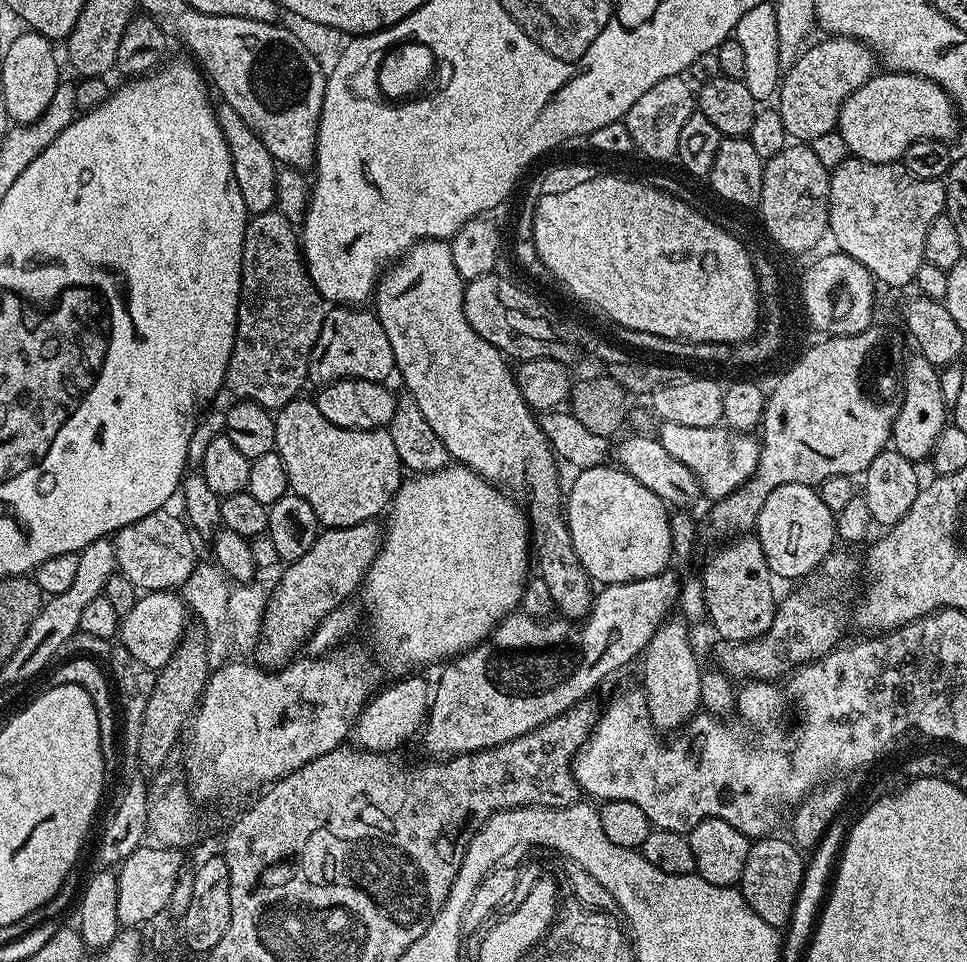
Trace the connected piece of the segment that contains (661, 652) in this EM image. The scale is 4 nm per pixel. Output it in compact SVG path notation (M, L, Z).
M669 618L650 638L642 653L644 660L644 697L650 710L652 725L661 733L672 734L684 727L701 707L700 674L702 664L696 661L696 652L688 641L689 625L680 618Z

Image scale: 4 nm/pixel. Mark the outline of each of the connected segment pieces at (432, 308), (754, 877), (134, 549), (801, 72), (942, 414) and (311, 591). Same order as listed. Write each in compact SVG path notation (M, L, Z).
M420 240L417 244L413 244L399 260L395 261L379 277L376 290L374 293L374 311L376 317L382 322L382 330L386 330L386 338L390 338L390 350L394 350L394 362L396 363L396 372L398 376L404 379L407 395L414 398L414 402L418 406L418 410L422 410L422 415L425 416L426 422L430 422L430 430L434 430L434 434L438 434L438 438L442 438L442 446L446 446L449 457L457 464L463 464L471 472L476 472L489 484L496 485L497 489L503 490L505 493L511 494L513 497L521 498L525 496L528 499L526 503L526 515L530 525L530 542L534 547L534 560L540 563L538 577L546 582L546 587L550 590L550 598L553 599L554 609L561 617L566 620L581 621L592 608L594 599L594 581L588 575L588 571L582 566L582 562L578 558L578 554L574 550L574 542L570 538L570 530L565 513L562 511L562 488L560 492L560 472L556 469L558 459L551 448L550 442L546 438L546 434L540 428L540 421L537 413L526 402L526 398L522 398L522 390L516 384L516 377L513 369L508 369L509 361L506 356L490 342L486 341L478 335L477 332L470 326L470 322L466 322L466 314L464 313L464 286L466 281L460 277L457 268L454 267L454 254L452 253L452 245L447 240Z
M769 834L757 839L749 847L746 854L746 866L742 866L742 878L738 891L743 894L745 902L772 928L787 929L792 922L792 915L800 897L800 887L804 885L806 871L806 856L801 849L792 843L791 839L784 840L777 834Z
M168 510L146 514L146 518L138 518L138 522L115 533L116 566L119 575L130 578L137 590L166 592L179 589L198 565L195 544L197 541L187 523L179 515L176 516L171 516Z
M848 36L824 39L828 40L809 43L796 61L787 65L780 81L778 111L782 126L786 126L789 137L796 142L816 142L812 140L820 140L828 131L833 131L846 98L865 84L878 68L871 48L861 40L852 40Z
M916 354L907 361L902 373L902 395L900 409L894 418L891 447L902 458L913 462L927 461L934 450L934 442L938 442L938 434L950 420L950 406L942 398L942 382L940 373L934 365L926 362L926 358Z
M376 522L324 528L316 537L314 546L310 546L302 558L291 561L285 567L288 569L281 574L276 589L267 597L260 638L254 649L255 663L265 670L279 670L293 663L298 656L296 651L303 649L312 639L312 631L335 608L351 601L348 599L355 592L357 595L381 543L382 528Z

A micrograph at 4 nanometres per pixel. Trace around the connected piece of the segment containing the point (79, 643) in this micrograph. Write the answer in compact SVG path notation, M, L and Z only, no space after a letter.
M81 631L66 638L63 651L68 654L91 654L106 665L115 695L118 697L118 712L122 717L122 752L129 758L135 758L138 754L138 738L142 734L142 718L146 714L146 702L150 694L154 694L157 669L146 666L146 662L138 662L138 658L130 654L125 644L113 642L111 639L92 637Z

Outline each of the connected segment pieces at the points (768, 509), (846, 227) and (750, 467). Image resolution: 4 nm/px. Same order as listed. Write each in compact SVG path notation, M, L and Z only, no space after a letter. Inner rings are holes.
M783 484L774 489L768 497L765 498L764 504L760 507L760 513L756 515L756 526L754 535L760 541L762 550L766 554L768 570L773 577L784 580L796 580L807 578L815 572L816 567L832 555L834 545L837 543L836 535L836 517L822 502L819 491L810 484Z
M847 159L837 168L833 167L828 178L828 232L836 239L835 247L862 262L881 285L889 284L892 288L911 285L918 274L918 266L924 264L926 230L930 230L930 222L934 222L934 218L938 218L946 208L945 181L918 178L905 170L900 162L879 164Z
M663 423L660 428L660 443L666 446L666 450L674 458L691 468L703 493L712 500L728 496L756 472L760 460L760 445L757 437L751 433L736 432L720 424L714 427L690 427Z

